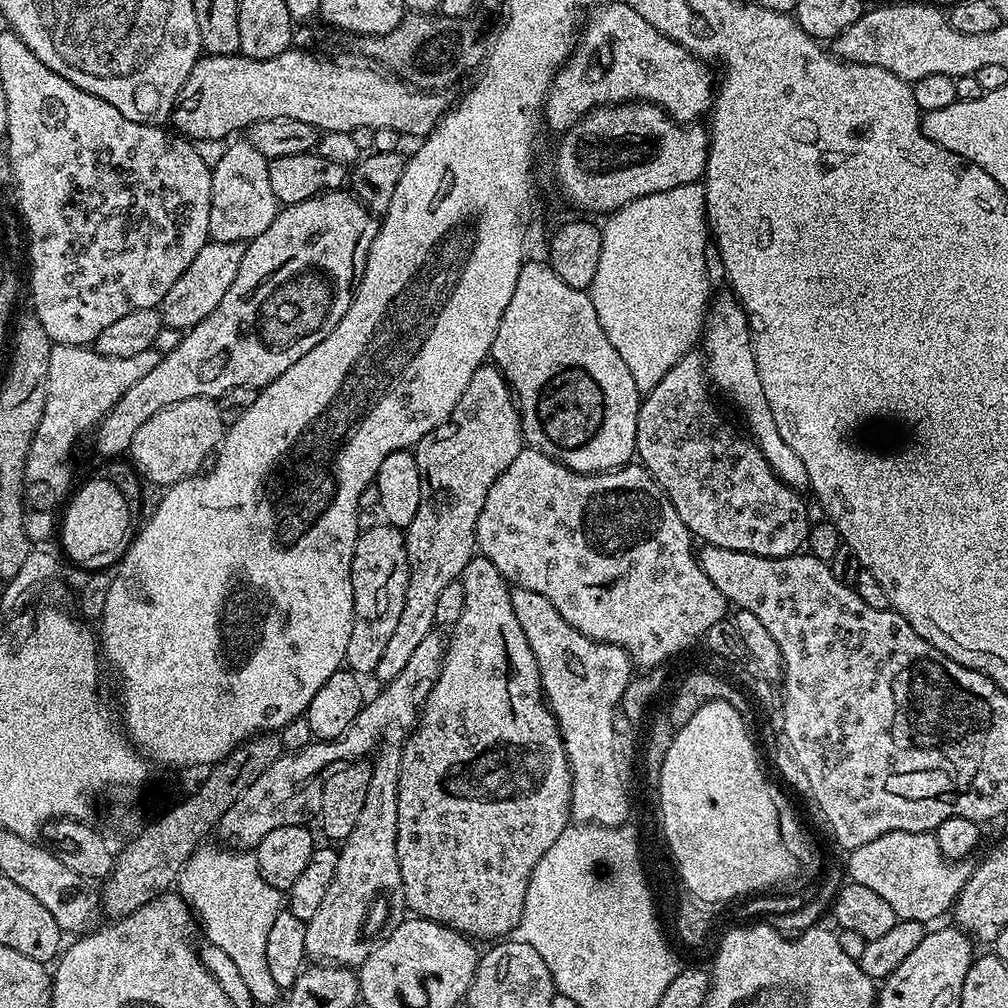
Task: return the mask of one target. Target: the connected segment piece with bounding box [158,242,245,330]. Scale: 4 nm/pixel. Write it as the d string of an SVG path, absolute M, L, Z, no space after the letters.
M209 242L198 250L194 262L186 266L186 274L170 286L170 294L158 305L161 321L167 327L187 330L193 328L218 302L222 302L222 297L226 295L226 290L230 290L234 278L238 275L238 266L242 266L242 254L244 253L244 244L231 244L222 242L221 244Z

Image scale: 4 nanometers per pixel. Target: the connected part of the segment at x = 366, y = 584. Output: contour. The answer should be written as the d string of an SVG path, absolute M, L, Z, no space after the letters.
M378 522L357 535L352 555L352 597L354 614L350 642L346 642L344 664L357 674L375 673L386 650L386 642L394 635L402 602L406 602L408 585L408 551L404 532L387 522Z

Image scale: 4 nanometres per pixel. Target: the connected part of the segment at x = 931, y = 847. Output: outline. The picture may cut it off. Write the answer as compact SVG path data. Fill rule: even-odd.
M932 832L882 834L874 842L851 849L847 856L846 876L851 883L867 886L886 898L897 920L917 920L925 925L955 905L956 896L973 870L967 859L947 860Z

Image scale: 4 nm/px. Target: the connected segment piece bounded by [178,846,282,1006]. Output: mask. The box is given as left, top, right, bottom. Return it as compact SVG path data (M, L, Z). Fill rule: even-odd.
M201 846L185 862L184 869L180 871L178 877L179 895L188 901L198 921L199 931L200 928L204 931L203 939L222 949L234 961L234 966L238 966L257 1005L272 1004L279 996L281 999L282 990L276 985L274 978L270 978L270 970L266 966L266 938L270 934L274 918L278 918L278 914L282 911L282 892L263 880L256 864L256 857L251 851L233 850L227 846L215 847Z

